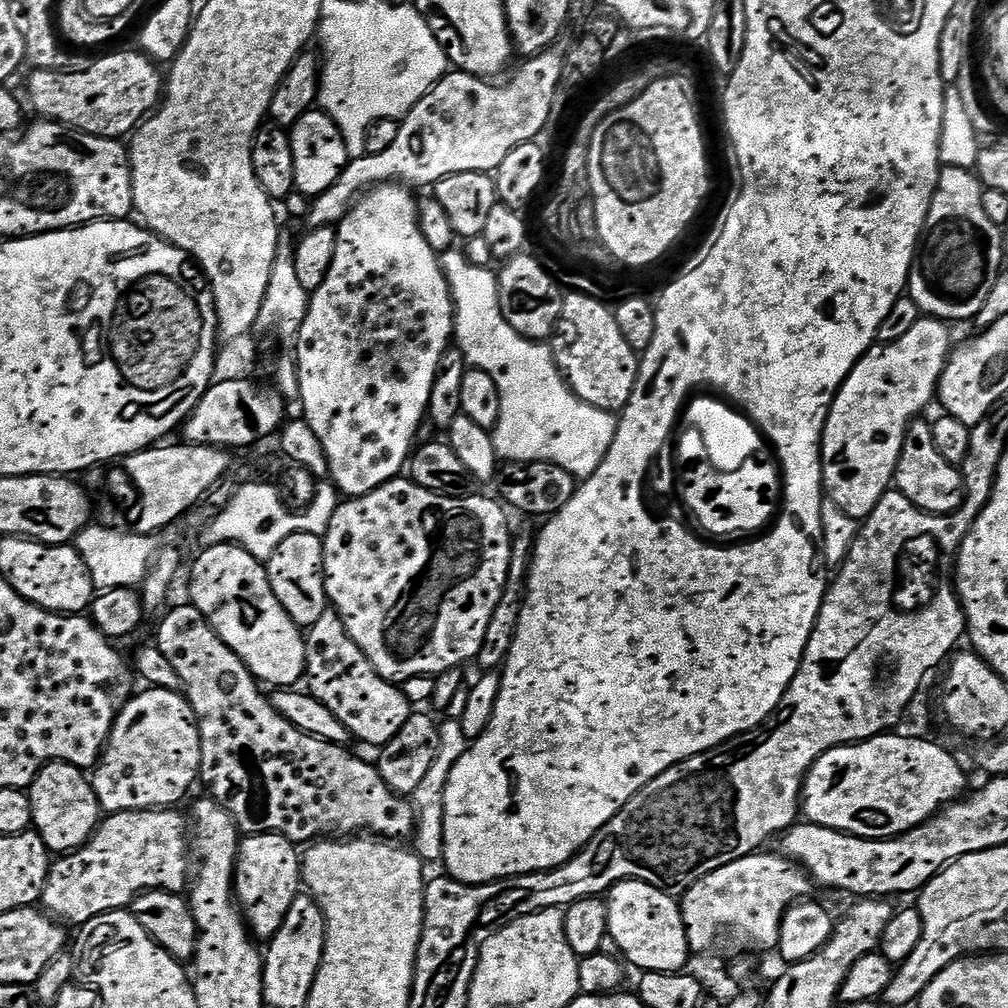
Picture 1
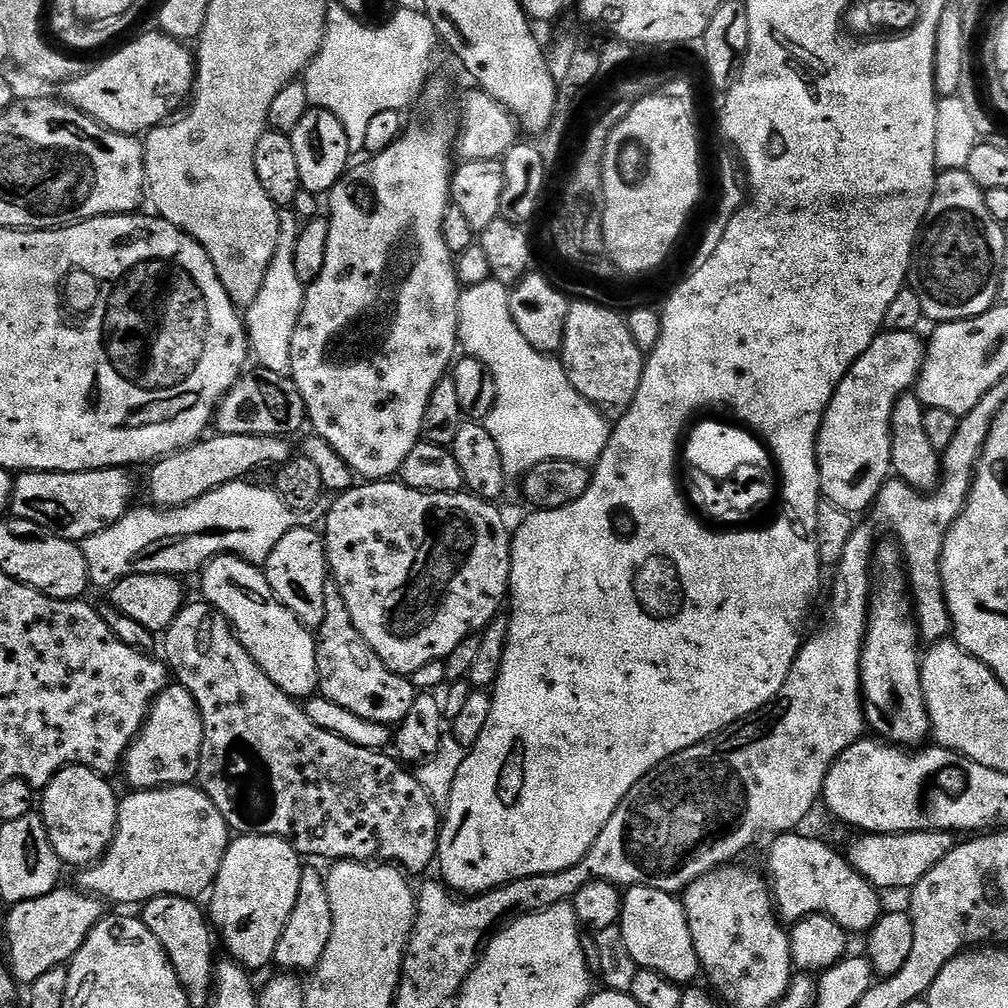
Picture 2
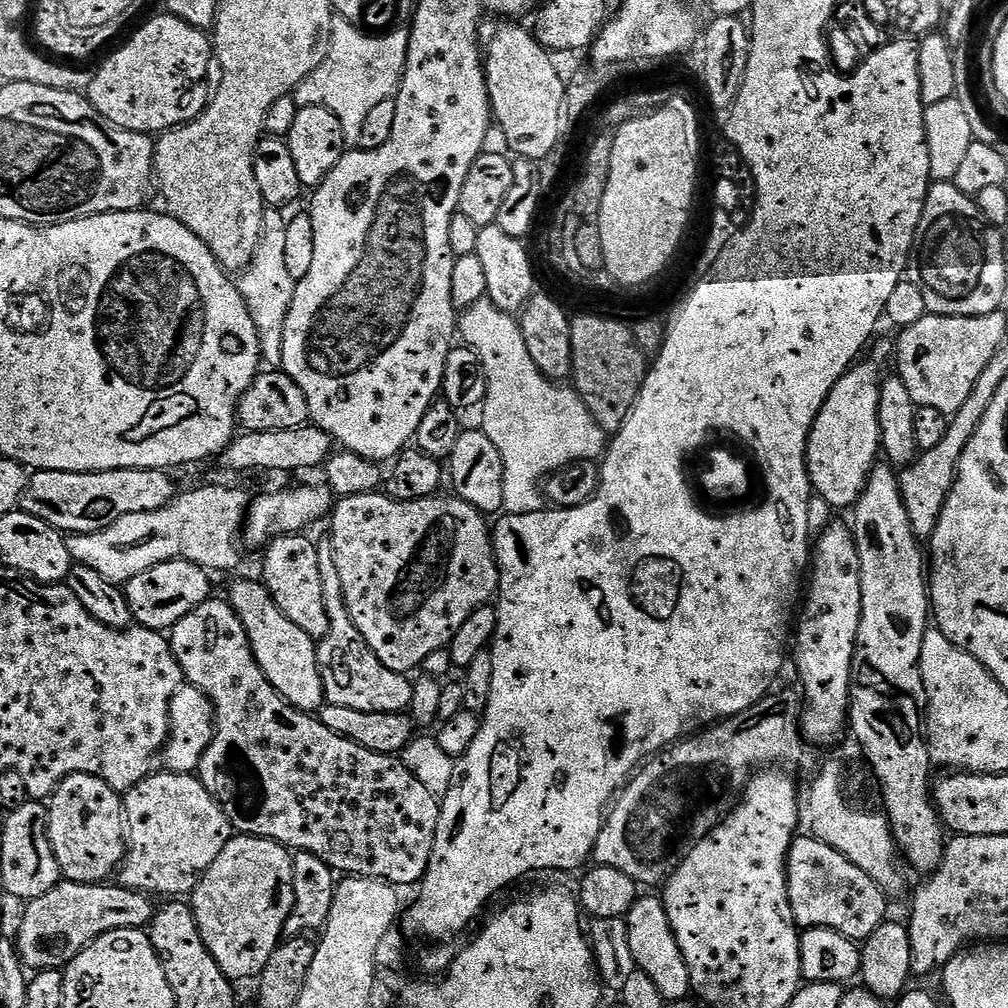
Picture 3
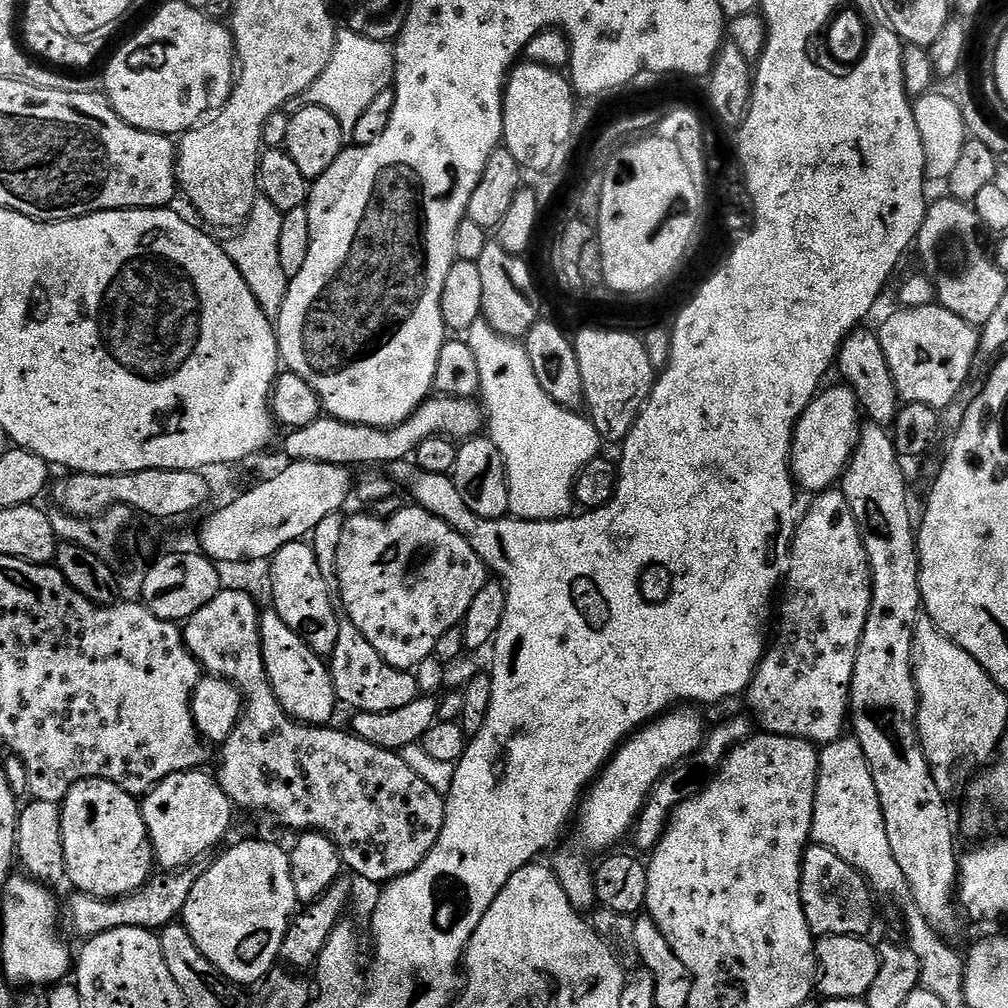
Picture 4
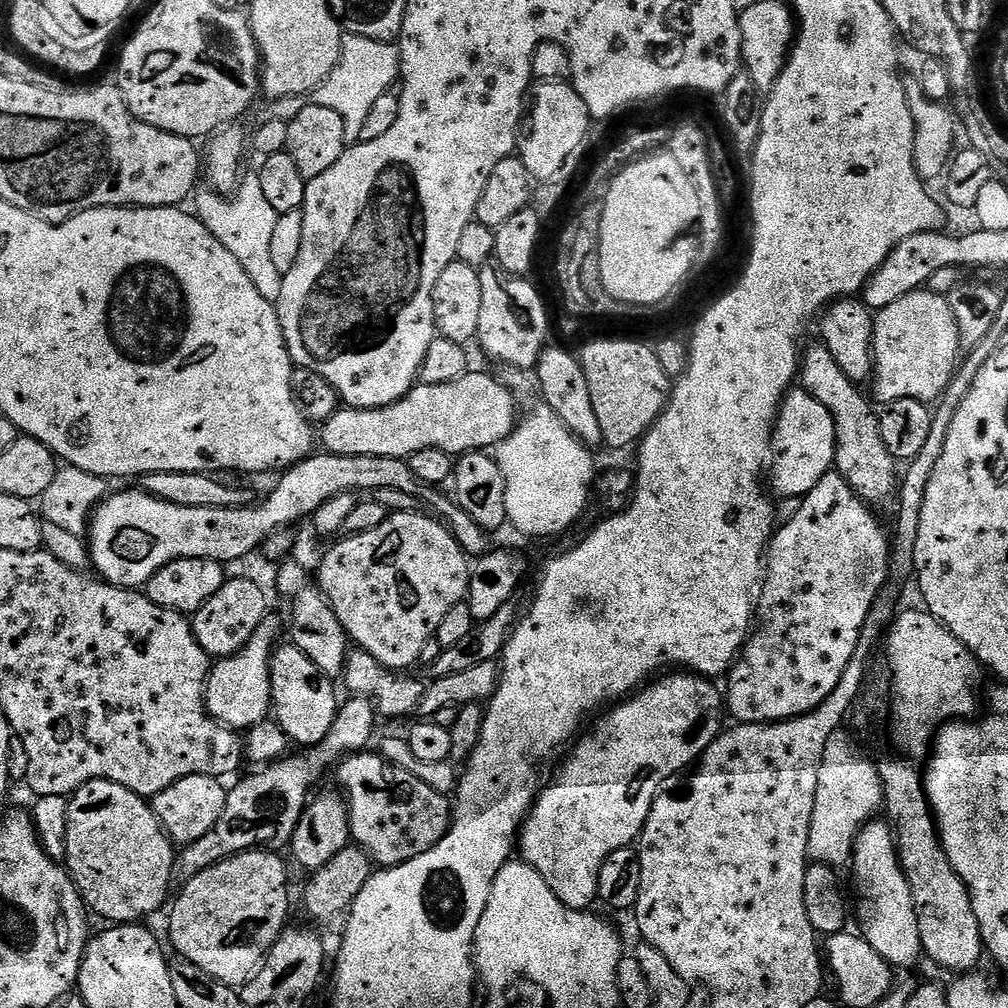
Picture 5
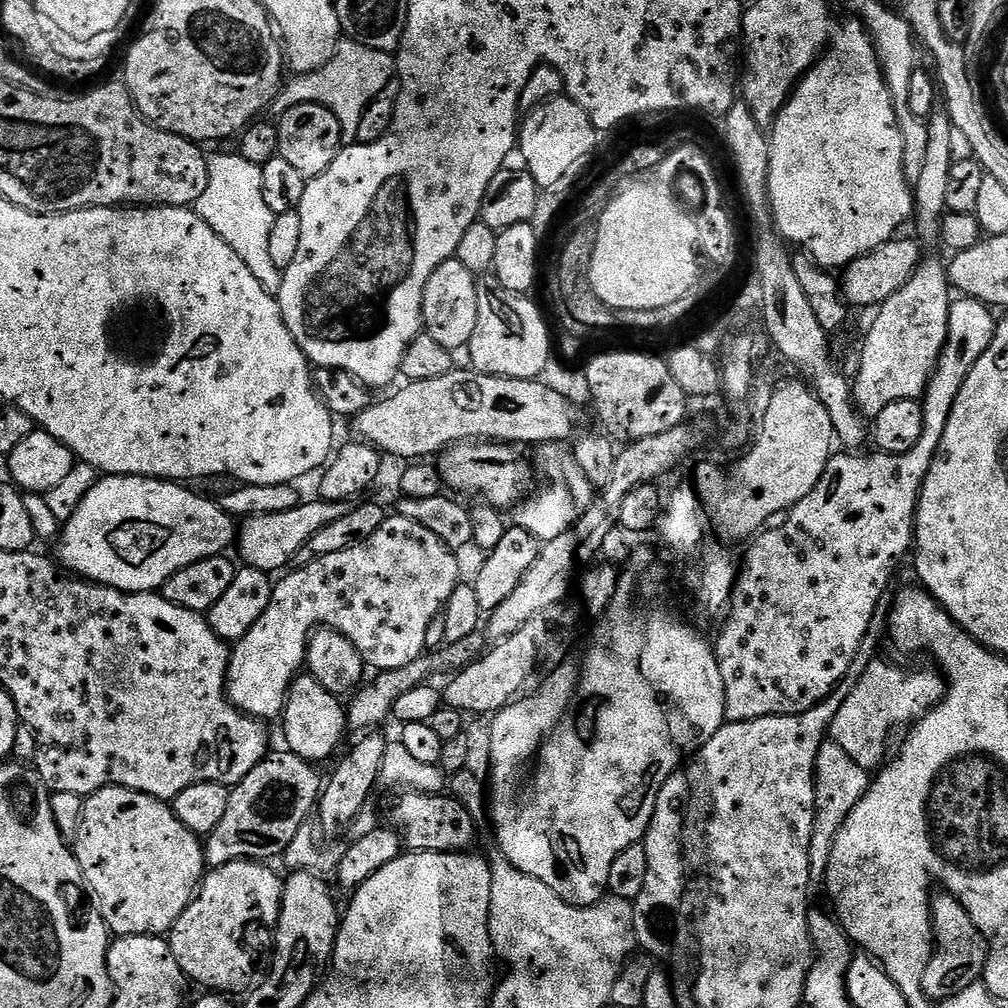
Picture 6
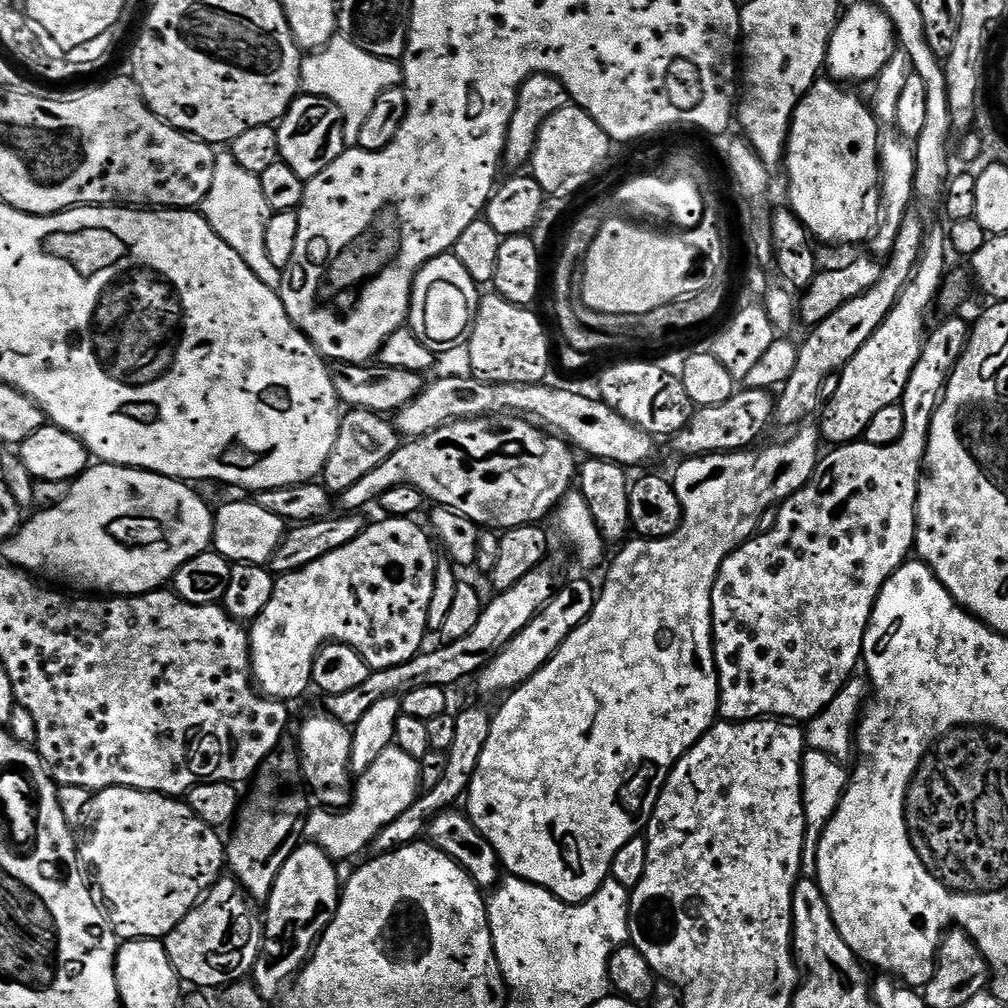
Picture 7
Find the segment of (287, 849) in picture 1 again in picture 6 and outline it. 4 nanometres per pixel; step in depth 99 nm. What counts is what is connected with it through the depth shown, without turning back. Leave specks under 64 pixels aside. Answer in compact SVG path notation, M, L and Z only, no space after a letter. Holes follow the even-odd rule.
M231 860L221 868L211 869L201 880L192 901L170 933L172 953L178 966L189 981L201 984L204 990L215 990L220 994L232 994L235 988L247 989L254 977L261 971L264 943L269 943L270 933L275 929L280 917L280 903L284 893L281 877L271 872L269 865L254 860Z

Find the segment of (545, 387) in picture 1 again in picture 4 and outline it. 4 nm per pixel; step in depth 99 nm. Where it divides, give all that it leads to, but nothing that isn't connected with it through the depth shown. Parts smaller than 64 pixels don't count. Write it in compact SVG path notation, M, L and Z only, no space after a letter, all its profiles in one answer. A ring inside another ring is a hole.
M483 318L468 328L466 339L478 358L478 396L486 413L486 435L498 446L506 466L509 513L517 520L563 520L574 508L578 474L601 455L598 430L587 415L564 408L538 386L520 340L498 334Z

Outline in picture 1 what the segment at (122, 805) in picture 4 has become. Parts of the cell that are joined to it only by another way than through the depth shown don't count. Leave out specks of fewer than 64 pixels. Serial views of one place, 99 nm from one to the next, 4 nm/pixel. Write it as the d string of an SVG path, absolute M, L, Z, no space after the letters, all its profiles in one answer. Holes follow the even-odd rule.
M56 760L36 775L26 791L30 798L32 828L40 835L49 853L75 852L95 834L100 825L102 809L92 789L92 781L83 768Z

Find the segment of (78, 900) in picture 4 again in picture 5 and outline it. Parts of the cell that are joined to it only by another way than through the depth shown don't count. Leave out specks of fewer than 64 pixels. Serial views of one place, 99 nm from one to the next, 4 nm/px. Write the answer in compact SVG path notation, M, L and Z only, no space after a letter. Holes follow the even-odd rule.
M349 695L347 699L345 704L343 701L337 707L334 726L330 726L330 734L326 734L326 738L322 738L322 742L311 745L307 750L297 751L300 752L297 756L289 754L274 764L261 767L259 770L253 771L256 772L253 776L248 776L245 780L240 780L236 785L228 788L226 810L222 810L222 818L218 818L214 830L210 834L202 834L202 838L198 838L198 842L187 845L177 855L175 875L177 881L193 880L195 876L202 874L202 870L210 870L214 865L229 860L230 857L236 856L240 852L284 850L291 845L294 830L313 795L312 787L327 774L328 768L335 769L341 760L347 760L348 757L356 755L357 752L367 749L371 745L368 743L372 740L372 716L374 717L372 701L364 696L353 695Z

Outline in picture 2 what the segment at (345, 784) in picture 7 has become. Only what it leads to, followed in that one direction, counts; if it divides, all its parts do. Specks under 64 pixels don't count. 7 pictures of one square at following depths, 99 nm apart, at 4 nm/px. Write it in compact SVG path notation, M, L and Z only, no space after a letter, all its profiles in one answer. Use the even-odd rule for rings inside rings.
M215 556L204 565L200 578L203 599L228 620L241 646L257 666L286 695L311 697L318 688L317 637L278 602L263 571L255 564L247 564L240 556Z

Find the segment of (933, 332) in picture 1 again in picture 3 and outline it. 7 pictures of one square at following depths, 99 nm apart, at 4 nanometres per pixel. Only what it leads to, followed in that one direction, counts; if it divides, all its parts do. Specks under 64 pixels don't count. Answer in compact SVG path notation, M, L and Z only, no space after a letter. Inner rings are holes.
M864 363L853 364L834 390L830 390L826 402L822 402L822 410L818 410L818 418L812 420L812 429L806 434L806 463L812 491L826 498L834 510L851 509L858 502L881 455L878 398L882 372Z

